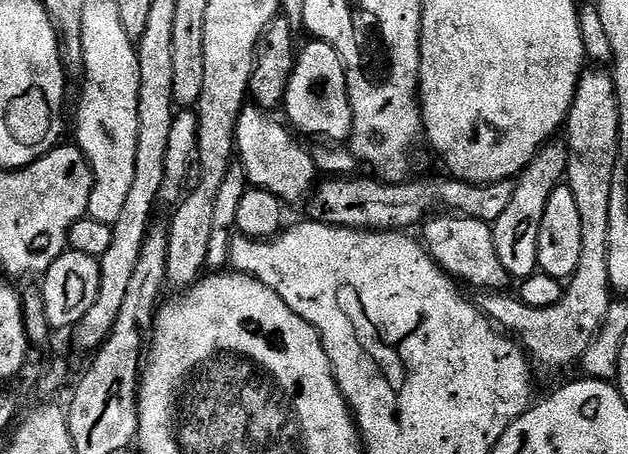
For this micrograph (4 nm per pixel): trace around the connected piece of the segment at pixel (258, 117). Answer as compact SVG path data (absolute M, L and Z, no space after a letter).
M257 107L243 108L236 123L234 136L237 164L242 165L247 182L255 190L276 197L283 203L302 200L305 202L316 185L316 180L314 181L316 164L311 157L311 150L305 149L297 141L299 138L285 124L282 126L280 122L273 121L270 117L273 116L270 116L267 110Z

